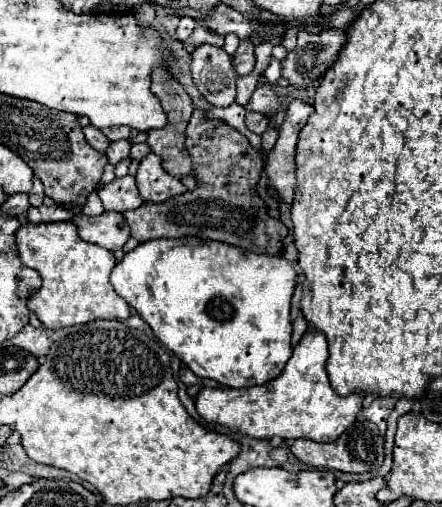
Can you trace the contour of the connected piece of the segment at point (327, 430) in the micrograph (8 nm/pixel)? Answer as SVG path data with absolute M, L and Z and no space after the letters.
M308 329L306 335L300 339L300 343L294 347L292 357L288 359L284 371L280 377L266 385L258 387L242 387L242 389L230 389L230 387L202 387L202 391L196 397L196 411L198 415L216 425L224 425L228 429L234 429L238 433L244 433L254 439L272 439L272 437L282 437L284 441L294 441L294 439L312 439L318 443L328 443L336 441L356 419L356 413L362 409L362 395L348 395L340 397L334 393L334 389L328 383L328 375L324 369L324 363L328 359L328 343L322 331Z

